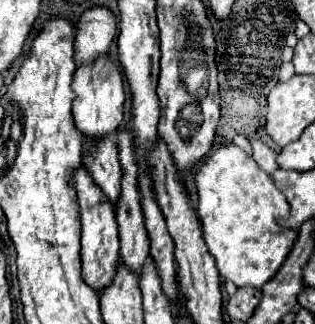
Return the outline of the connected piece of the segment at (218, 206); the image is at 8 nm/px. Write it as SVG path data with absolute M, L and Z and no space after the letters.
M227 144L221 146L219 150L215 150L205 164L199 166L197 174L195 174L195 182L197 182L197 192L199 192L199 218L203 224L203 238L205 244L211 252L211 256L217 262L217 270L221 274L223 280L231 280L237 286L253 286L257 290L261 290L281 268L281 264L287 260L289 252L293 250L293 244L299 236L297 230L287 230L283 226L279 226L279 220L287 220L291 214L289 202L285 200L285 196L277 190L273 178L263 172L259 168L259 164L245 154L241 148L237 148L235 144Z

